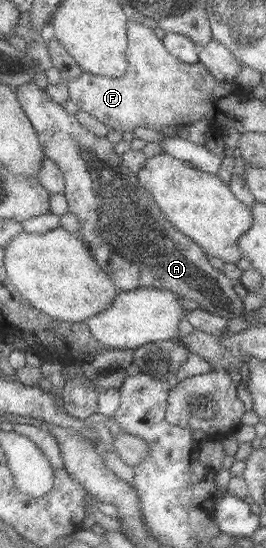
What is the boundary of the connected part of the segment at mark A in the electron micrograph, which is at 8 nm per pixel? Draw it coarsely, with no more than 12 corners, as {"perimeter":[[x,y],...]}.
{"perimeter":[[17,88],[71,213],[119,288],[228,319],[236,282],[99,136]]}

